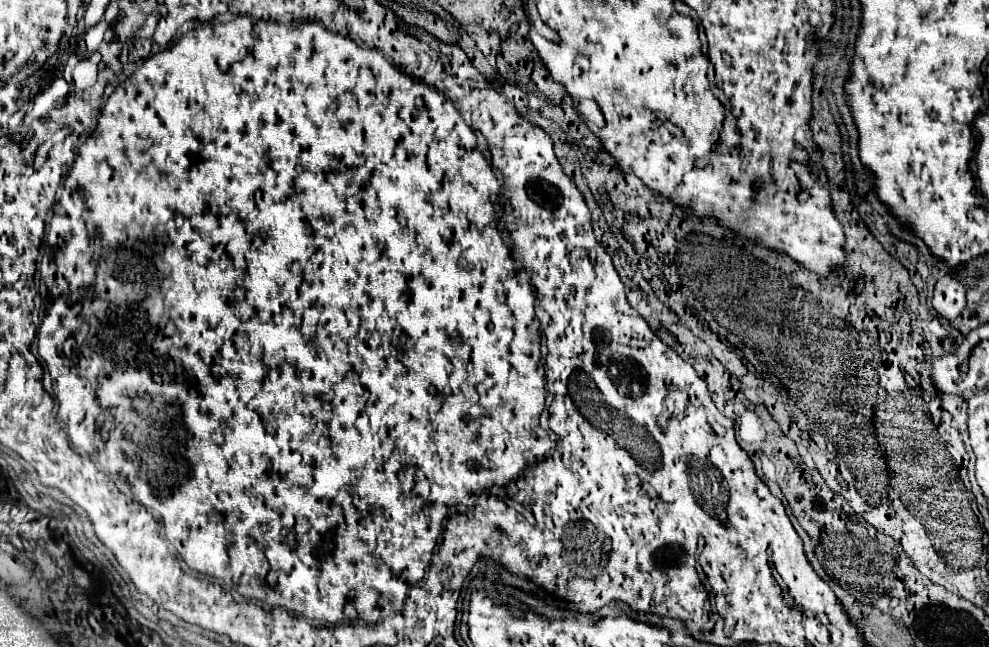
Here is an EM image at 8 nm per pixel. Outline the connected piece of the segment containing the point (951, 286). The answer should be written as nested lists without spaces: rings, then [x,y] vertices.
[[[949,274],[943,276],[941,280],[937,280],[935,284],[935,294],[933,294],[933,308],[949,318],[955,320],[961,316],[963,306],[965,306],[965,298],[967,298],[969,288],[965,284],[959,284],[957,278],[951,278]]]

